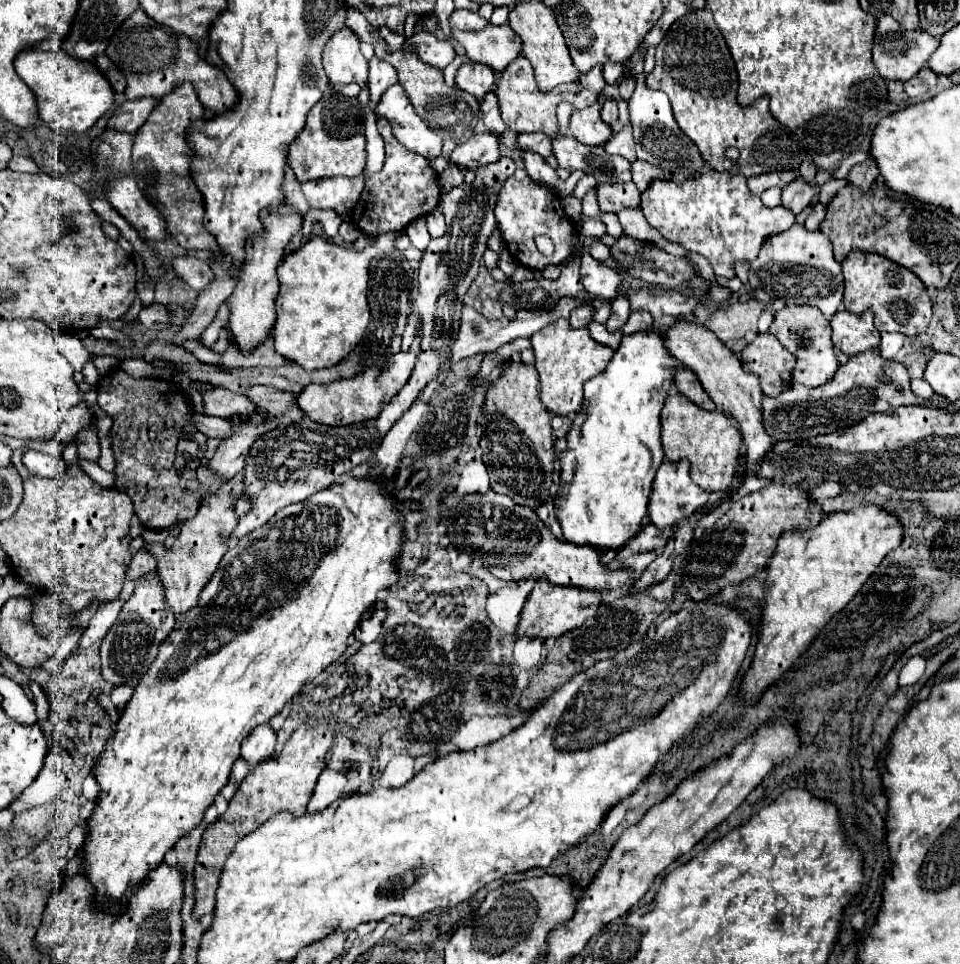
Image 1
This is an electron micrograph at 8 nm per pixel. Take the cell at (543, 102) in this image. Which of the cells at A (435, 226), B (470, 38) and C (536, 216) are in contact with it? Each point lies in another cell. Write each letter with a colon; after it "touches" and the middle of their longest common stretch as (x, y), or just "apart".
A: apart
B: touches (510, 63)
C: apart

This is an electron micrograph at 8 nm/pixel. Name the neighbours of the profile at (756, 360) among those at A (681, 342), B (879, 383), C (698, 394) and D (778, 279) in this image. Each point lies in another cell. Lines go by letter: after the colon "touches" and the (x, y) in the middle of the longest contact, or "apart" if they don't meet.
A: touches (751, 373)
B: touches (780, 393)
C: apart
D: apart

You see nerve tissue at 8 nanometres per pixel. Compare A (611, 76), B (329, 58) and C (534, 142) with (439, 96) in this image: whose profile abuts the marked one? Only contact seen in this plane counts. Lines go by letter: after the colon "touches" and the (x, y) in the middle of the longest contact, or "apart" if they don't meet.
A: apart
B: touches (353, 32)
C: apart

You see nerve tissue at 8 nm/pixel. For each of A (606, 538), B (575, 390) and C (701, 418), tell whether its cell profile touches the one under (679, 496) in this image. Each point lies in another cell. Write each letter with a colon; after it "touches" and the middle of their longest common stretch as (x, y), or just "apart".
A: touches (651, 487)
B: apart
C: touches (689, 474)

